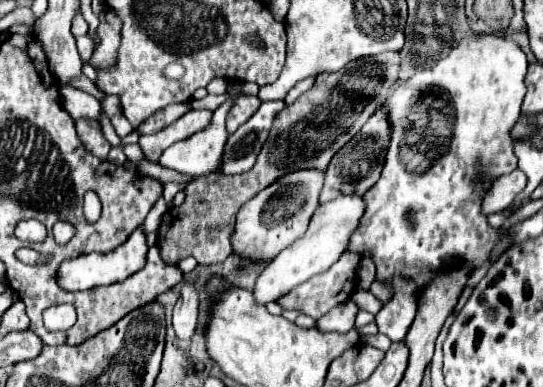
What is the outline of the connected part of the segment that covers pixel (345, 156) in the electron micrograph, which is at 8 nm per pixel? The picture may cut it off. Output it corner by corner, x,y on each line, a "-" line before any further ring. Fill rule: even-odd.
380,107
366,121
366,125
352,137
352,141
346,147
342,147
330,161
326,169
326,183
324,183
322,199
328,201
328,199
334,199
336,195
350,195
350,193
364,195
370,187
374,187
380,177
382,165
386,161
388,143
390,143
390,121
386,117
386,107

